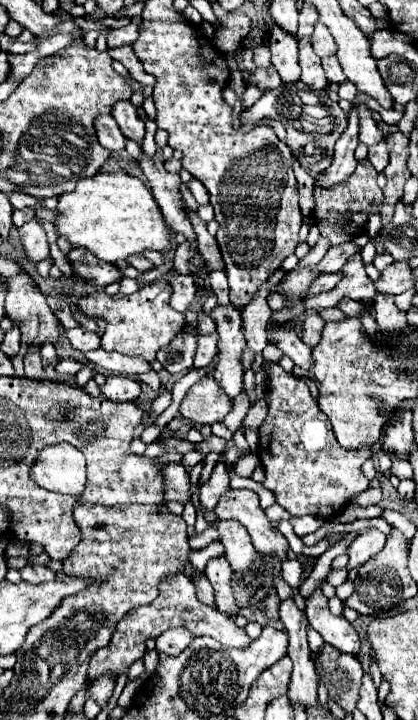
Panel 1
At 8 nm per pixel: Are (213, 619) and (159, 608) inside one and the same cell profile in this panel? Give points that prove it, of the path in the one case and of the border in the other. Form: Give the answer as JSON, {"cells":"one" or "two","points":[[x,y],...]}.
{"cells":"one","points":[[186,601]]}

